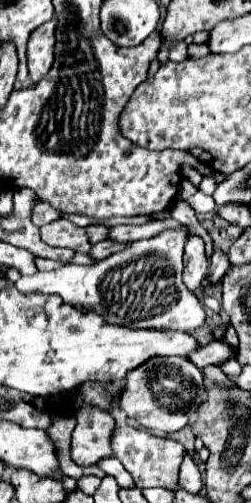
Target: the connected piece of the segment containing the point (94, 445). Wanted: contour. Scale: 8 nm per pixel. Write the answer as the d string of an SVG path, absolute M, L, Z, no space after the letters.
M82 405L76 411L76 429L72 433L72 459L76 465L96 465L104 457L114 457L110 439L116 421L110 413Z

